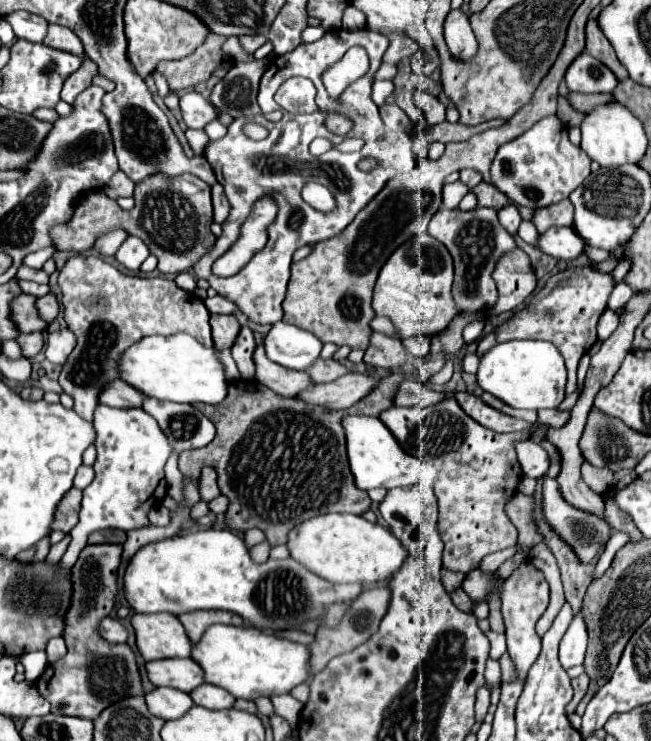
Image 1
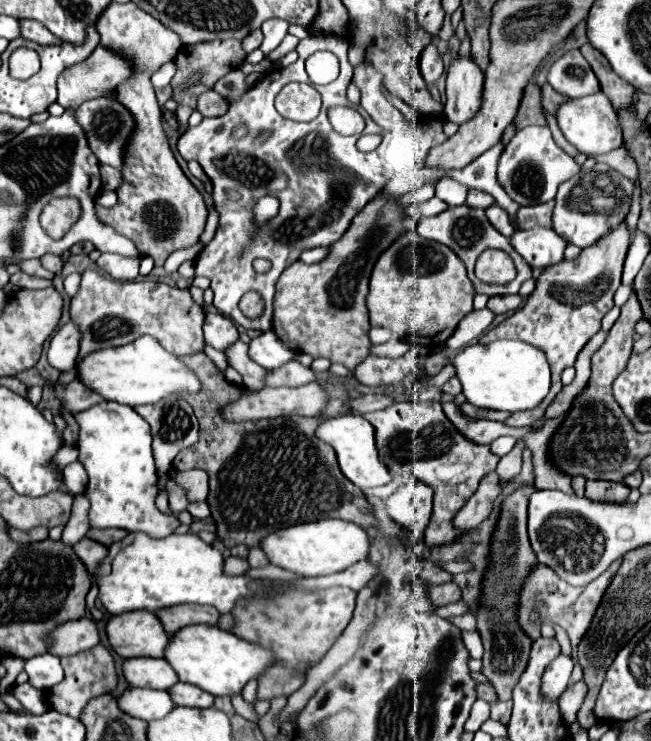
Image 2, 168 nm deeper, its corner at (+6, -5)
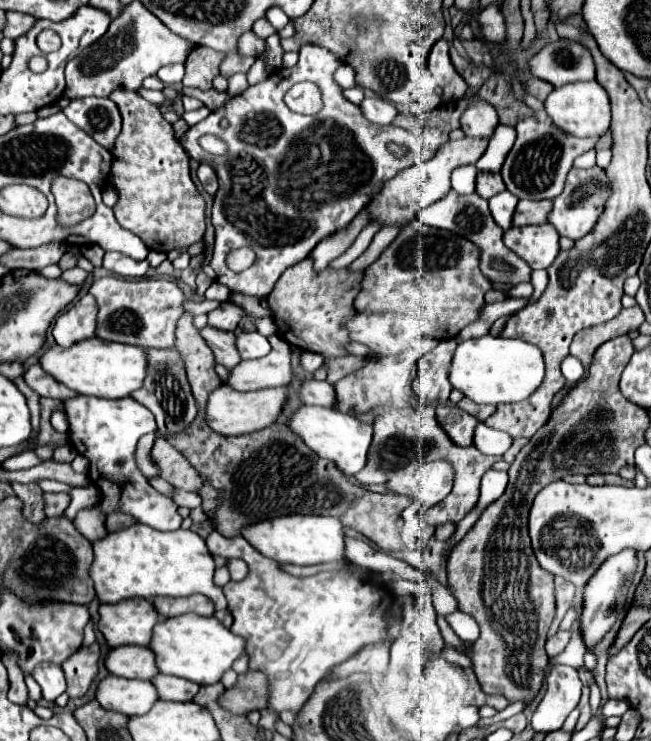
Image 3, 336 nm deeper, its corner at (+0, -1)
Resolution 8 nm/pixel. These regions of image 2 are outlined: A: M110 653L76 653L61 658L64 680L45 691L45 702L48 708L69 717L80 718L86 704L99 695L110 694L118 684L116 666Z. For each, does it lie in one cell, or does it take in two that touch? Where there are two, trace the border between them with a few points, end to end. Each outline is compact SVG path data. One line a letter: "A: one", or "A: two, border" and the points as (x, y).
A: one

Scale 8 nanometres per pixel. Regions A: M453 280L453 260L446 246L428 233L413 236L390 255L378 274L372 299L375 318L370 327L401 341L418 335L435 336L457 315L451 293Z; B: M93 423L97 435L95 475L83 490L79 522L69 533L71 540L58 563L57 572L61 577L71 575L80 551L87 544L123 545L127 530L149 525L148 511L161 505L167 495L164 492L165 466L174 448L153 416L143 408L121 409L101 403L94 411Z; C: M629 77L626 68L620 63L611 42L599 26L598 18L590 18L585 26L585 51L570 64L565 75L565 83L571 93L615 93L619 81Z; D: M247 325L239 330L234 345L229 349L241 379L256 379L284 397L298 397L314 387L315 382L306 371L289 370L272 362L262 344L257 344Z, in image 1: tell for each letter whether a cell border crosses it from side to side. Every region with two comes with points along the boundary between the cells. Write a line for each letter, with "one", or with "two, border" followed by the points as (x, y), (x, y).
A: two, border (375, 315), (385, 315), (394, 326), (395, 332), (399, 337)
B: two, border (125, 532), (114, 528), (96, 530), (87, 537), (87, 543)
C: two, border (584, 51), (593, 57), (597, 57), (614, 74), (618, 81)
D: two, border (257, 344), (253, 351), (255, 378)

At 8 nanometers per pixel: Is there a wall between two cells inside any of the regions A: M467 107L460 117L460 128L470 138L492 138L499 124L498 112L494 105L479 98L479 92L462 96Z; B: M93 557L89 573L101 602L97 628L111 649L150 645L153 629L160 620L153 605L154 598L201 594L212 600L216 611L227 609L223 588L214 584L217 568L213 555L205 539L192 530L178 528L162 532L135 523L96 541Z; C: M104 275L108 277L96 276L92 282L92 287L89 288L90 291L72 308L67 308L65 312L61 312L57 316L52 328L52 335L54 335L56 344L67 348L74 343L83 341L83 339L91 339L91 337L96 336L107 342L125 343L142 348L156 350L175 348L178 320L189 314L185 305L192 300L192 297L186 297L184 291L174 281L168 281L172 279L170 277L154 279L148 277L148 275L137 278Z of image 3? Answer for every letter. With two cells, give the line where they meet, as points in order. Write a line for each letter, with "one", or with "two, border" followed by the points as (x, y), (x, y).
A: one
B: two, border (152, 600), (135, 597), (126, 598), (120, 602), (101, 604)
C: two, border (89, 291), (97, 306), (95, 335)

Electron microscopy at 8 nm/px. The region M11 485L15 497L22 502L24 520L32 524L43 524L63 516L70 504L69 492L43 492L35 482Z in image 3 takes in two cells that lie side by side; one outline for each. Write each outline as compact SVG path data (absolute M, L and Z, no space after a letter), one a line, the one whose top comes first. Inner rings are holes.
M14 482L11 485L16 493L15 497L18 497L22 502L25 521L32 524L43 524L48 521L43 510L43 491L40 490L37 483L20 484Z
M43 492L43 510L48 520L63 516L70 504L69 492Z

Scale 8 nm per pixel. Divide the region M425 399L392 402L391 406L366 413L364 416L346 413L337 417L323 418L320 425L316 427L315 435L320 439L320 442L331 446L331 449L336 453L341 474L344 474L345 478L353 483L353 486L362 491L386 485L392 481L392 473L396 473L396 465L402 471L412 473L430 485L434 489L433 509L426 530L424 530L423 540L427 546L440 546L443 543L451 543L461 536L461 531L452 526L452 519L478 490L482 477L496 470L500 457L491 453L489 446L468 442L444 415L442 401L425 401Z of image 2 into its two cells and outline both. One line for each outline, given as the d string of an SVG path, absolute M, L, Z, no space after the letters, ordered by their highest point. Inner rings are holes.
M425 399L392 402L391 406L382 410L366 413L364 419L374 427L376 450L380 461L391 473L396 473L396 465L398 465L402 471L420 477L421 481L434 489L432 514L424 530L423 540L427 546L440 546L443 543L451 543L461 536L461 531L452 526L452 519L478 490L482 477L496 470L500 457L491 453L489 446L468 442L444 415L442 401L425 401Z
M346 413L337 417L323 418L320 425L316 427L315 435L320 442L331 446L336 453L341 474L344 474L353 486L364 491L371 487L386 485L393 480L392 473L380 461L378 450L376 450L374 427L364 419L363 415Z

